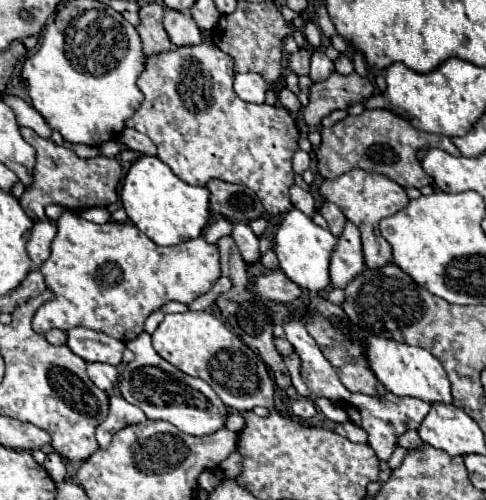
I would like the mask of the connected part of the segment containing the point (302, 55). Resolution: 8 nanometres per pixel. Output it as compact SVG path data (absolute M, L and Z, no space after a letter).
M298 50L296 54L288 56L288 66L290 70L294 70L298 76L308 76L310 74L310 58L312 58L314 50Z

